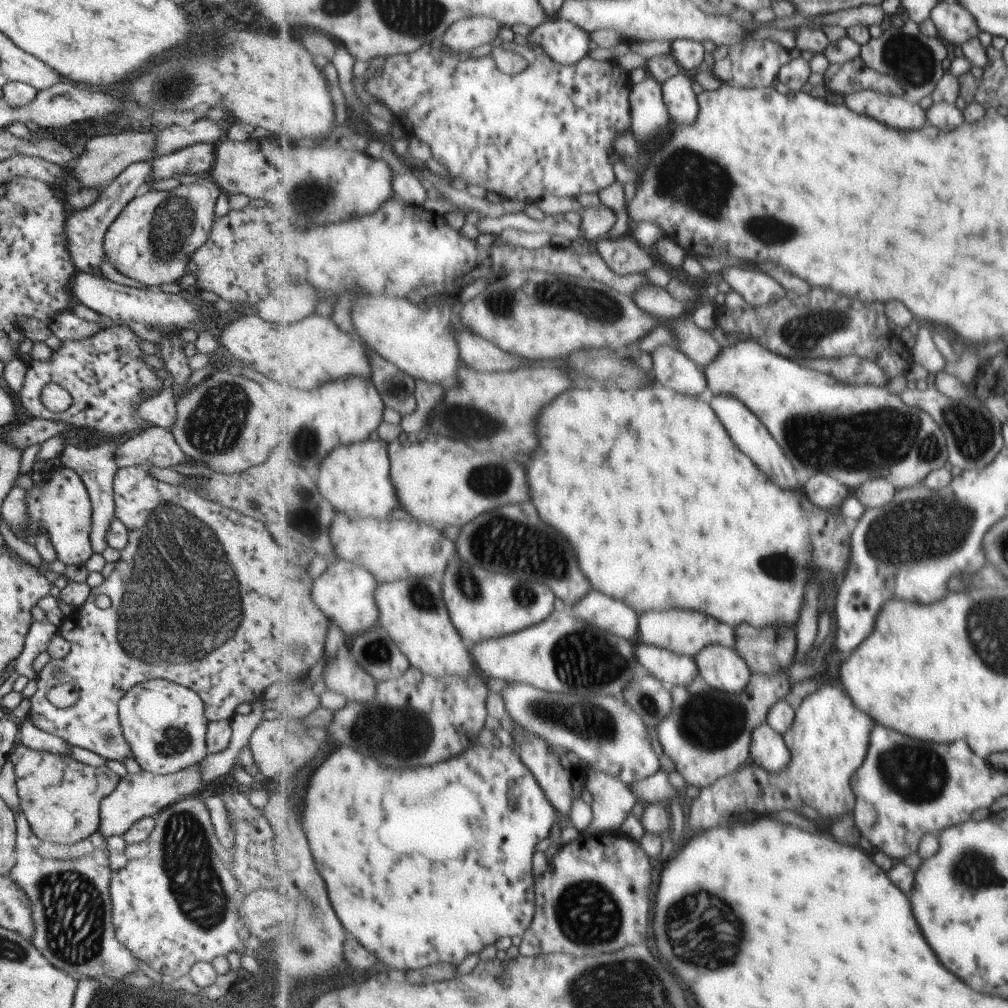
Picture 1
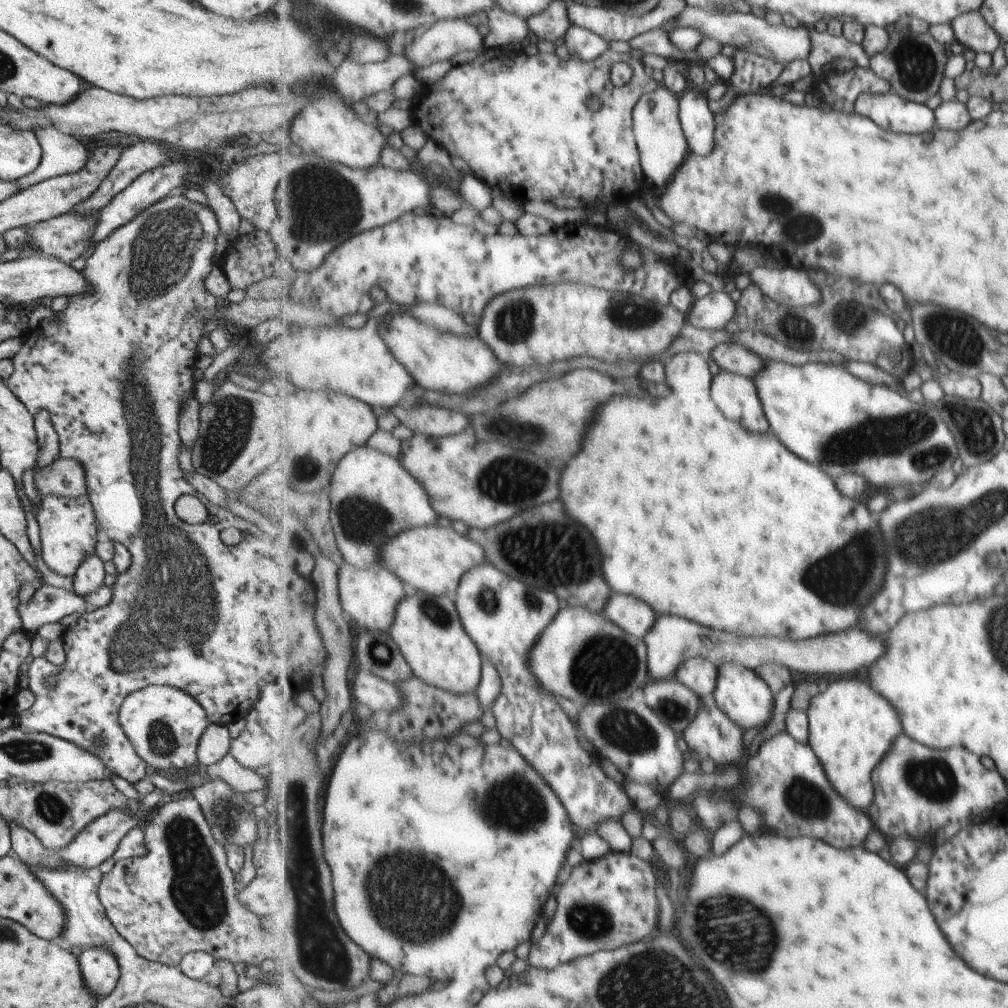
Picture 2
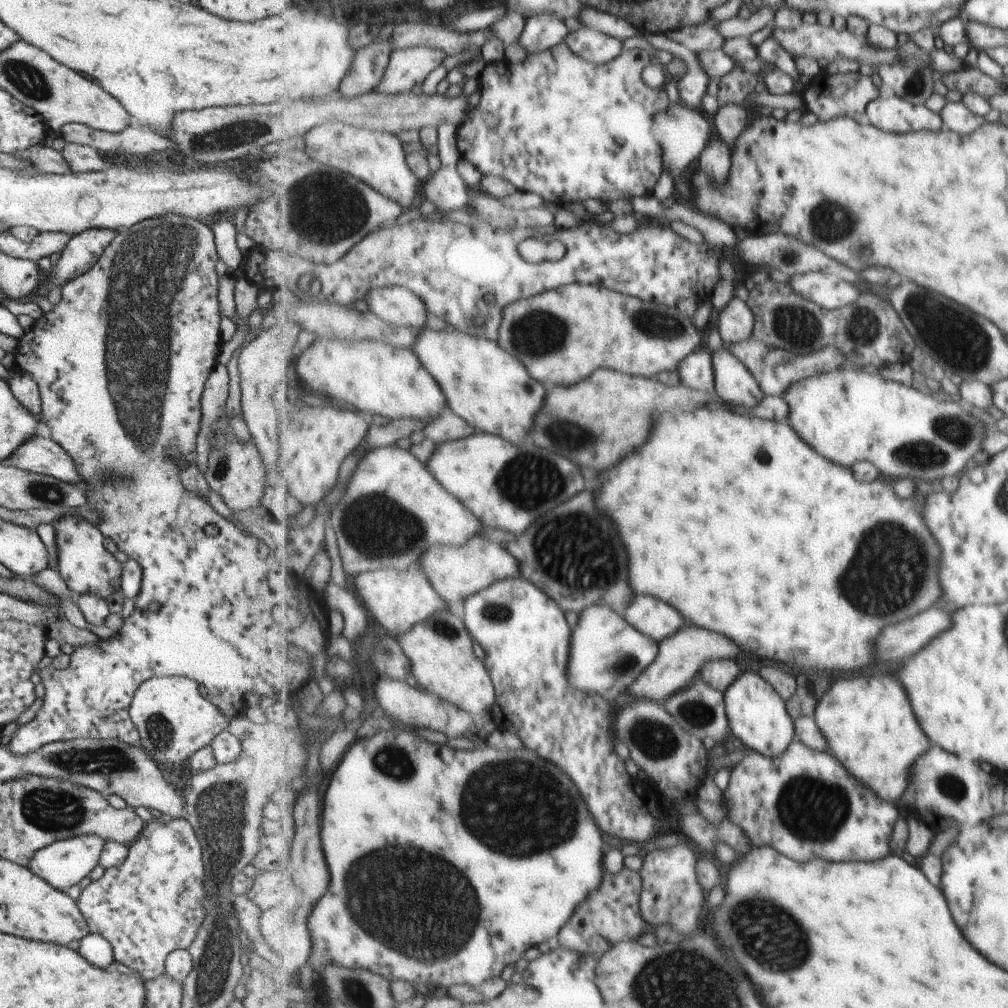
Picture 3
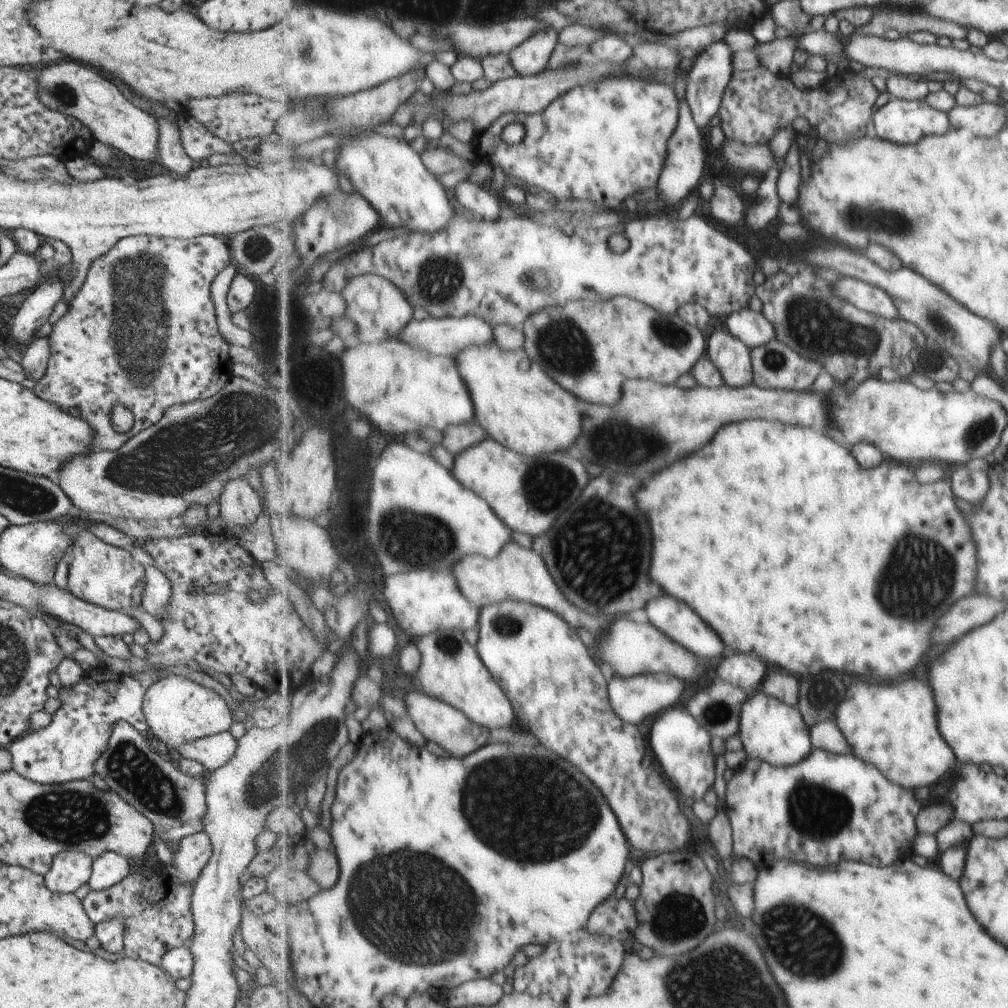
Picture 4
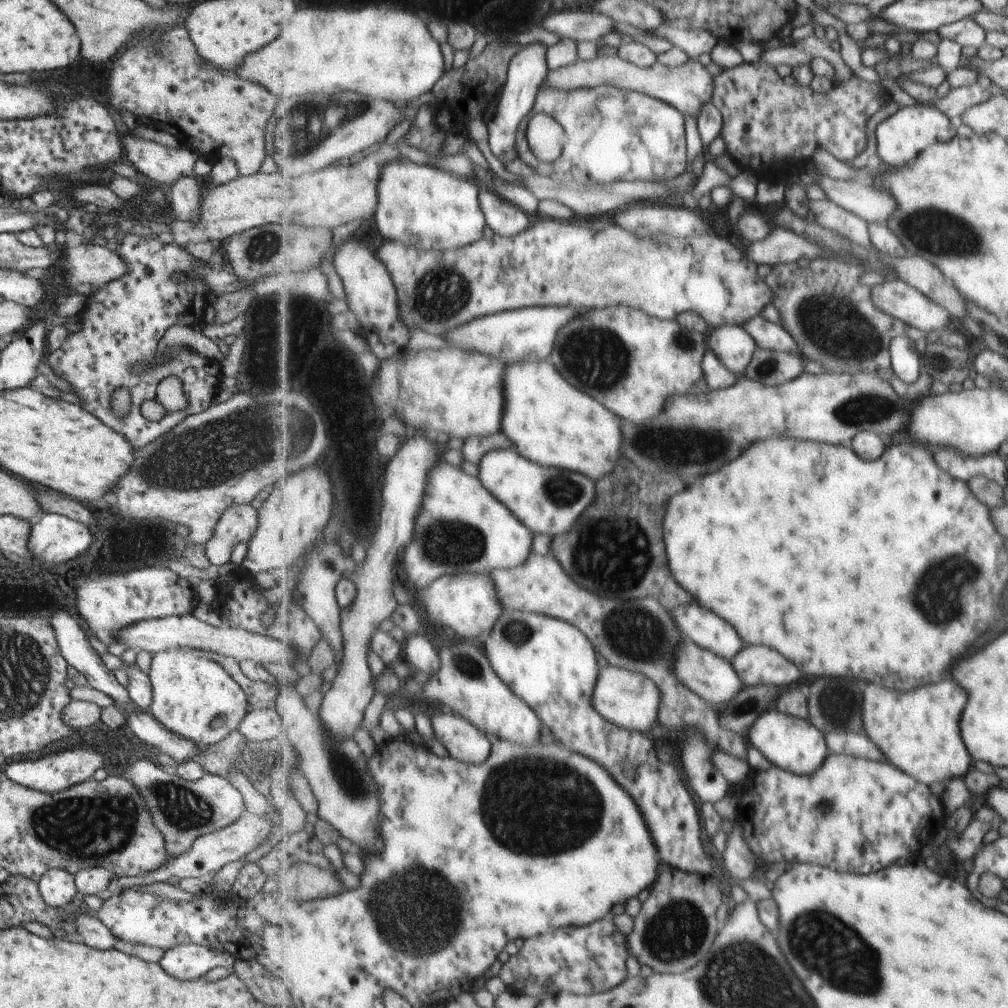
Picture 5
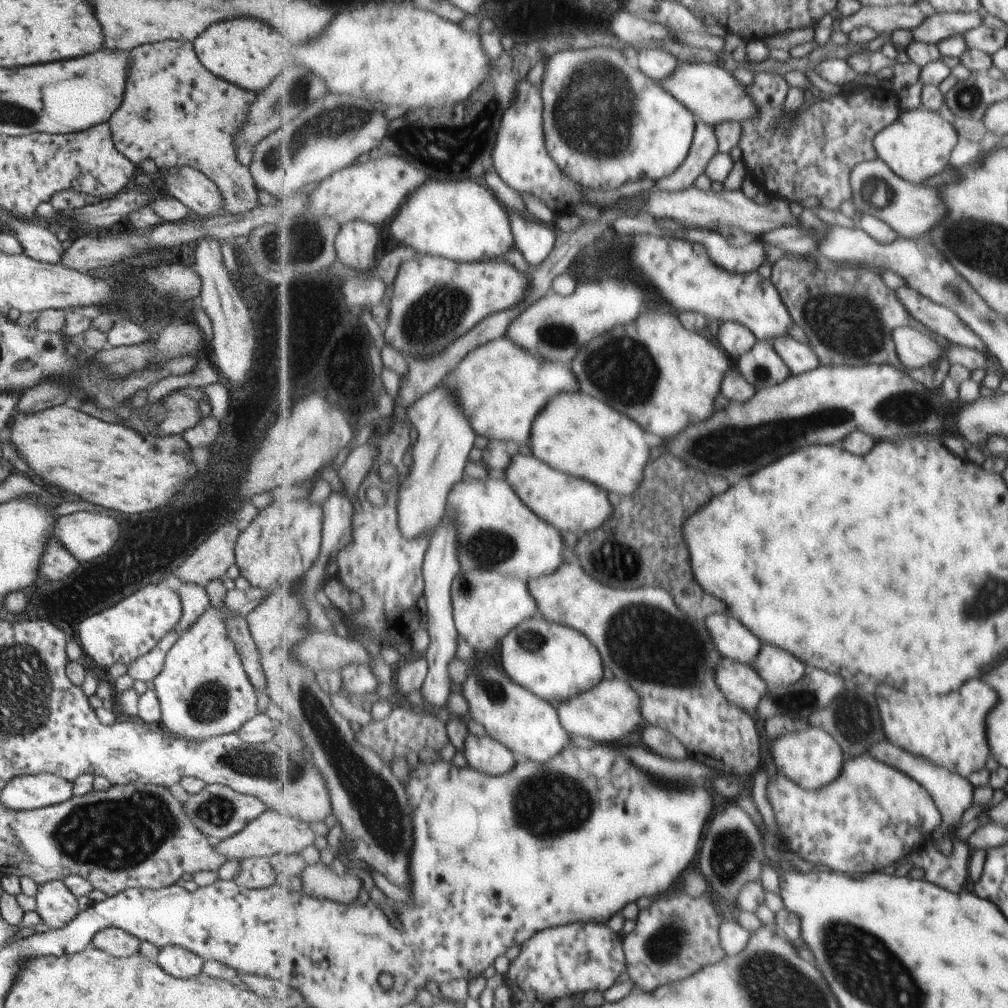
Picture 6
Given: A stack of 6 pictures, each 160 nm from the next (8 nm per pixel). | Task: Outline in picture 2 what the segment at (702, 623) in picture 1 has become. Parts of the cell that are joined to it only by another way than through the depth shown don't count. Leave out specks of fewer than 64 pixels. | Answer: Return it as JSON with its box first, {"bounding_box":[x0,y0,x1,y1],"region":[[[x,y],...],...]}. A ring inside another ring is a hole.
{"bounding_box":[643,614,885,681],"region":[[[659,614],[657,623],[646,632],[643,640],[647,645],[651,681],[676,678],[677,667],[684,660],[695,657],[712,657],[717,664],[733,663],[750,669],[765,663],[775,663],[814,678],[818,674],[839,675],[869,668],[875,660],[879,660],[879,656],[885,654],[883,638],[871,638],[861,628],[851,628],[851,632],[837,632],[835,636],[819,636],[811,642],[791,642],[783,638],[745,638],[729,632],[717,632],[689,618],[673,614]]]}

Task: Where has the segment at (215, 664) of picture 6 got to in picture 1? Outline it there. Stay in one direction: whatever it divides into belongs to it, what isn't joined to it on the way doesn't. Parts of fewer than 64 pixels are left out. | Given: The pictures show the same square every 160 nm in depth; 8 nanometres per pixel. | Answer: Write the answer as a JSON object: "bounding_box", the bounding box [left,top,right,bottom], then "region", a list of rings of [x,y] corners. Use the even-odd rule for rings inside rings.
{"bounding_box":[118,677,207,774],"region":[[[154,677],[133,685],[118,702],[122,735],[129,744],[132,760],[143,772],[169,774],[198,764],[207,754],[204,741],[207,720],[198,693],[174,681]]]}

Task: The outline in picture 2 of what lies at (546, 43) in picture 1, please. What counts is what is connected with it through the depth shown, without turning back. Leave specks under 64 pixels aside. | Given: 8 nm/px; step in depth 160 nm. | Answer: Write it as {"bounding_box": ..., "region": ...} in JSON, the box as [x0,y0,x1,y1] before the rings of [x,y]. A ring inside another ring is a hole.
{"bounding_box":[564,25,610,62],"region":[[[571,25],[564,38],[570,57],[578,57],[585,62],[597,60],[610,52],[607,40],[579,26]]]}

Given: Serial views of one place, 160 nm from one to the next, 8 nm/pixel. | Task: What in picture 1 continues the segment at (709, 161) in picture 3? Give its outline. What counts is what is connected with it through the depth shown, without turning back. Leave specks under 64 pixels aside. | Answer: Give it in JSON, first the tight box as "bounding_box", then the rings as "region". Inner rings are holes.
{"bounding_box":[662,70,699,124],"region":[[[680,70],[662,84],[664,101],[674,124],[693,124],[699,114],[699,96],[693,90],[693,77]]]}

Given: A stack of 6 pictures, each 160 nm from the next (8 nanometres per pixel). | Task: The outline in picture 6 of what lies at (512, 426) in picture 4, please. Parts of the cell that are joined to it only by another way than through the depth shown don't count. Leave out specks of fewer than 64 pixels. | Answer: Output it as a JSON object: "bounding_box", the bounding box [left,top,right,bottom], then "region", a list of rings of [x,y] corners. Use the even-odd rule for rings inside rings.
{"bounding_box":[528,391,651,496],"region":[[[565,391],[534,420],[528,451],[545,464],[598,484],[608,493],[629,496],[639,488],[645,466],[651,461],[651,444],[645,430],[625,413],[583,392]]]}

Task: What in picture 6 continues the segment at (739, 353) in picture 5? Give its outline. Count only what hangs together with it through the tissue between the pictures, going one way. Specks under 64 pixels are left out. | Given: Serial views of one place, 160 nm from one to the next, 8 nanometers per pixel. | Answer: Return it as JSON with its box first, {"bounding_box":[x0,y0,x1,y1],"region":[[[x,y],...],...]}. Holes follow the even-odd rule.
{"bounding_box":[717,321,758,362],"region":[[[735,321],[720,324],[717,339],[721,348],[735,362],[753,349],[758,341],[748,326]]]}

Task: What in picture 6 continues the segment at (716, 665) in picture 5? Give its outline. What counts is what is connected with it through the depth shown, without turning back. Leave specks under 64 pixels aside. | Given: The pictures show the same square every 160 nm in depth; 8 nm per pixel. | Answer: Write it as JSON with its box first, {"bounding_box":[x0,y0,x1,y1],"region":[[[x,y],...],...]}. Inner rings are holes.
{"bounding_box":[715,658,771,712],"region":[[[725,658],[717,668],[719,670],[715,672],[715,680],[727,696],[727,700],[744,711],[755,712],[771,688],[761,674],[752,665],[729,658]]]}

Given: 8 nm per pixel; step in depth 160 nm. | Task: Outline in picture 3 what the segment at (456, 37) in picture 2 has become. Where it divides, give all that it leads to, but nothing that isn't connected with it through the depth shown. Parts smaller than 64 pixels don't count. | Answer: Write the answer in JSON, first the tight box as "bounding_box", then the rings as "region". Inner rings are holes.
{"bounding_box":[377,46,447,94],"region":[[[419,46],[396,49],[377,92],[383,94],[411,93],[417,84],[424,84],[435,68],[442,66],[447,54],[437,48]]]}

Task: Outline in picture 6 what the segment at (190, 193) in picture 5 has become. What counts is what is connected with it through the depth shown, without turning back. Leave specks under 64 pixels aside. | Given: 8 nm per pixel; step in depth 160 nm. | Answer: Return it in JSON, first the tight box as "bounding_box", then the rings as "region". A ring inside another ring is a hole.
{"bounding_box":[190,237,254,384],"region":[[[201,237],[193,242],[190,254],[194,258],[194,271],[200,276],[202,285],[196,302],[199,302],[203,312],[211,320],[211,354],[213,354],[213,364],[217,366],[219,374],[229,382],[229,384],[239,384],[246,378],[247,370],[252,355],[254,345],[252,333],[252,312],[246,309],[244,300],[235,286],[231,274],[223,266],[223,259],[219,251],[218,242],[213,237]]]}

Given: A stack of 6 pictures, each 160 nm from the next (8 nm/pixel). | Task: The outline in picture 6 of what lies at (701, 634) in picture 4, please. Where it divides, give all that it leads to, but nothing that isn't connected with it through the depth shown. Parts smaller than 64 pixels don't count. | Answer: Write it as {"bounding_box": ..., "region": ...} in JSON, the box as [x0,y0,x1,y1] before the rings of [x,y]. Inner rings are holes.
{"bounding_box":[705,612,763,666],"region":[[[727,612],[709,616],[705,624],[713,634],[713,642],[723,658],[727,656],[732,661],[753,666],[763,648],[754,632],[743,626],[737,618],[731,618]]]}

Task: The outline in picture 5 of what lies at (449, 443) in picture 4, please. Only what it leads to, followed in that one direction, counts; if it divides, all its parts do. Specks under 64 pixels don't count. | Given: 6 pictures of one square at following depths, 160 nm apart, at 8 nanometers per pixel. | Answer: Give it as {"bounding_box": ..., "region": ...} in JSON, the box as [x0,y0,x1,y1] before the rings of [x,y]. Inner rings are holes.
{"bounding_box":[461,432,513,476],"region":[[[503,432],[487,435],[484,437],[470,436],[463,440],[461,449],[463,465],[461,468],[471,476],[478,476],[480,460],[488,454],[489,451],[497,449],[511,449],[513,443],[510,438]]]}

